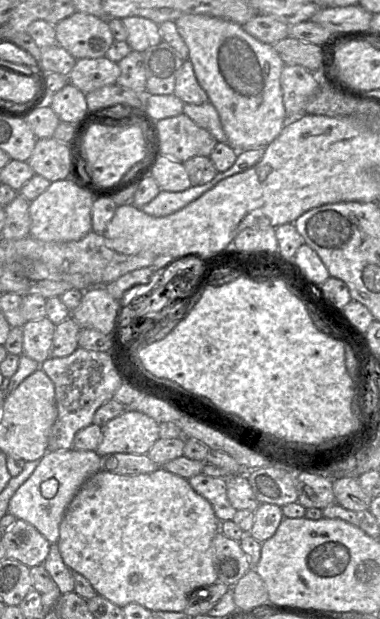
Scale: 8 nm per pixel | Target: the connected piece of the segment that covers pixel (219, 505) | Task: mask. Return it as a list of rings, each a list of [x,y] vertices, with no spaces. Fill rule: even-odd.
[[[203,473],[188,479],[191,487],[212,505],[219,521],[232,520],[236,509],[227,497],[227,482],[223,478],[207,476]]]

